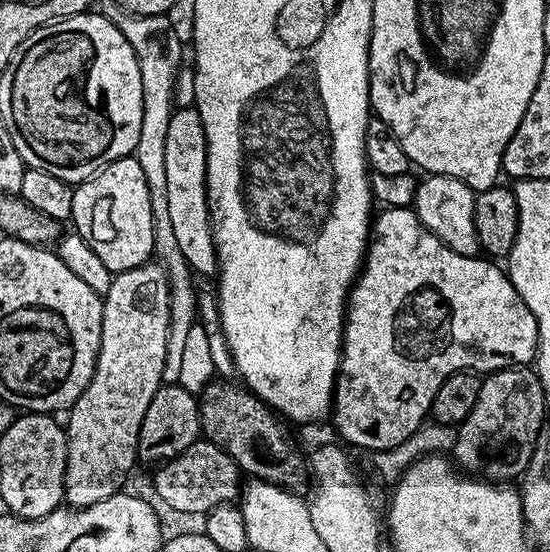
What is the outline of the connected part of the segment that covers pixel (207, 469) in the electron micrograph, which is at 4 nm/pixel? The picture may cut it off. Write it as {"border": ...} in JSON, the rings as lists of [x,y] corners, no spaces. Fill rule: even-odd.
{"border":[[[206,441],[189,445],[185,453],[166,460],[155,471],[155,495],[167,507],[183,515],[206,516],[217,505],[235,503],[241,495],[241,472],[221,448]]]}

